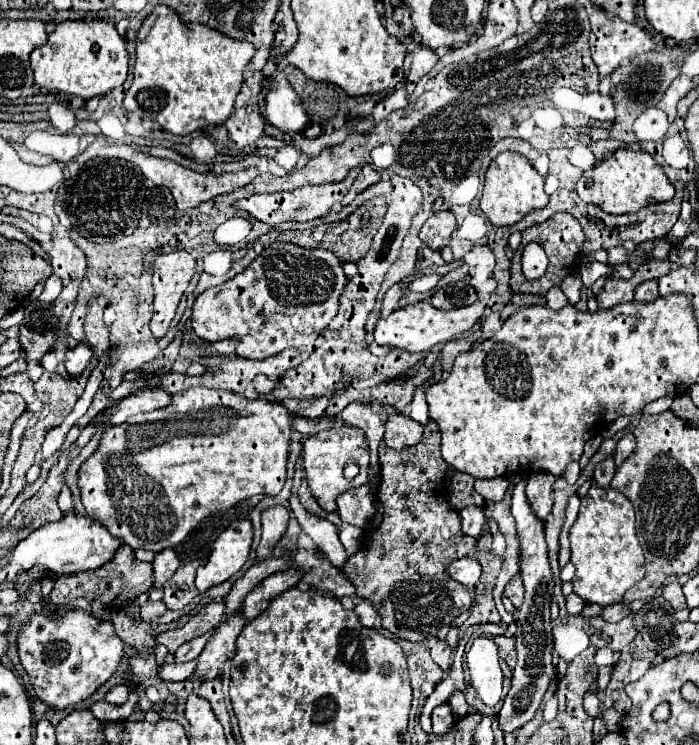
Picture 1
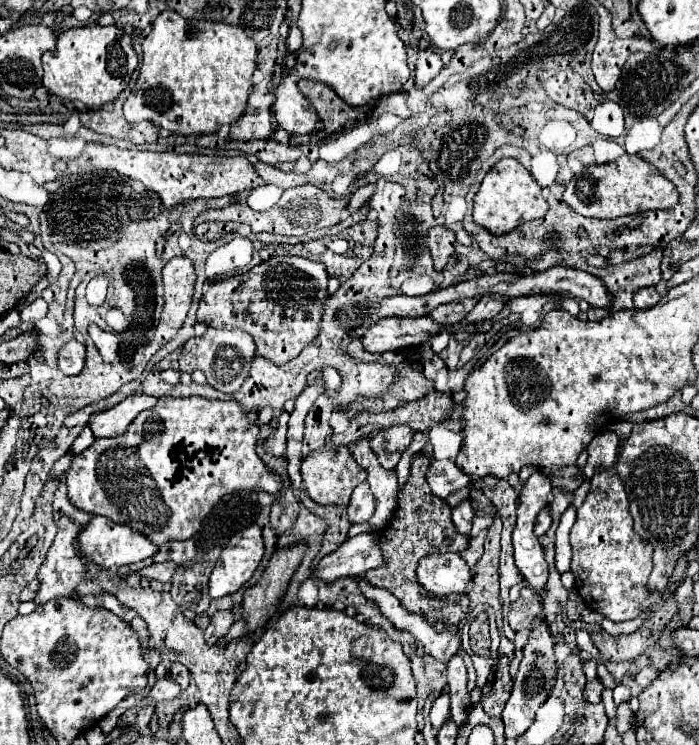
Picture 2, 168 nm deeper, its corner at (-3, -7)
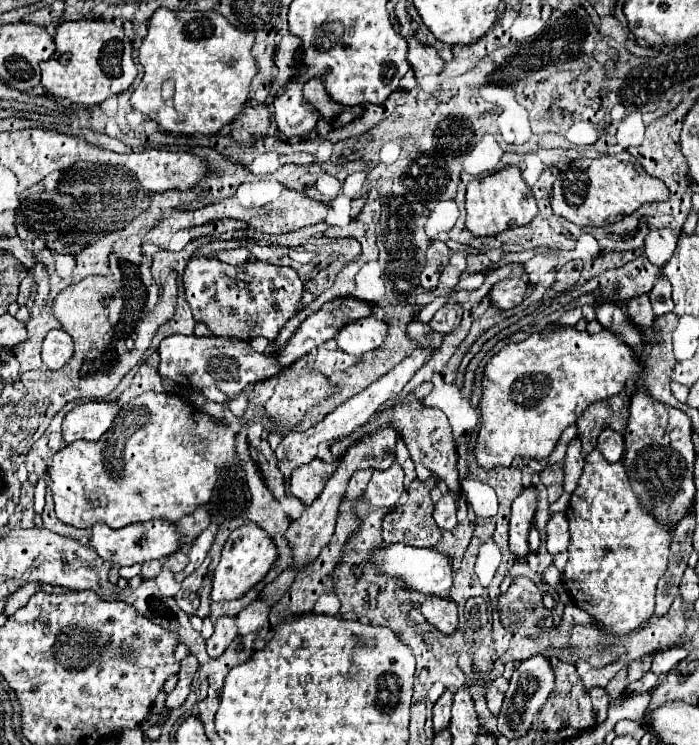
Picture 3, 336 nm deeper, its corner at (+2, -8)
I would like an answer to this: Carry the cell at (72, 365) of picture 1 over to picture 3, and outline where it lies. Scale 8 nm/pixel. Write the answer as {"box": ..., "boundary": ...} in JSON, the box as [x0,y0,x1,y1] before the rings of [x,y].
{"box":[41,330,73,370],"boundary":[[[51,330],[43,342],[41,358],[49,370],[59,370],[73,354],[73,340],[65,330]]]}

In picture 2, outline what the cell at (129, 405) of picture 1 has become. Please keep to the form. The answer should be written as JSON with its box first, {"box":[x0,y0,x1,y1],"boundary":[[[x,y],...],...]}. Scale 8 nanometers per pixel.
{"box":[90,395,156,437],"boundary":[[[130,395],[116,407],[96,413],[90,417],[90,429],[96,437],[118,437],[126,427],[138,417],[138,413],[148,411],[156,405],[156,397],[150,395]]]}

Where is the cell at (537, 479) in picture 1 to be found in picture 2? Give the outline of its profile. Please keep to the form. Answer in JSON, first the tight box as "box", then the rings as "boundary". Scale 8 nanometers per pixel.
{"box":[536,509,552,535],"boundary":[[[544,509],[538,513],[538,521],[536,521],[536,533],[538,535],[544,535],[548,529],[550,529],[550,523],[552,523],[552,517],[550,517],[550,511]]]}

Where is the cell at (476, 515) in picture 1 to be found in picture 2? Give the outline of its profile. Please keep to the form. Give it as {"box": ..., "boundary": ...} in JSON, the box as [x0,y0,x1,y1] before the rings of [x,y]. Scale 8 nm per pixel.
{"box":[452,501,474,535],"boundary":[[[462,501],[458,507],[452,509],[452,523],[458,533],[470,535],[472,521],[474,521],[474,507],[470,501]]]}

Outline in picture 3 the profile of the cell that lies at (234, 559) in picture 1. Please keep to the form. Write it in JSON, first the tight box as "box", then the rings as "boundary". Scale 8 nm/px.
{"box":[211,522,279,602],"boundary":[[[253,522],[243,524],[241,528],[231,532],[231,536],[227,538],[227,542],[223,546],[221,562],[213,576],[211,598],[215,602],[223,602],[223,600],[235,600],[235,598],[245,596],[255,584],[259,584],[265,578],[265,574],[271,570],[277,556],[279,556],[277,546],[275,546],[273,538],[269,534],[265,534],[265,530],[261,530]]]}

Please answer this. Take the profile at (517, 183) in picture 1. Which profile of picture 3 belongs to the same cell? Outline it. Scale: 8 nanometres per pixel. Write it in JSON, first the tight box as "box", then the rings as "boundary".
{"box":[467,166,537,236],"boundary":[[[507,166],[491,176],[475,178],[467,184],[467,228],[475,236],[495,236],[509,228],[529,224],[537,214],[531,188],[523,182],[517,166]]]}

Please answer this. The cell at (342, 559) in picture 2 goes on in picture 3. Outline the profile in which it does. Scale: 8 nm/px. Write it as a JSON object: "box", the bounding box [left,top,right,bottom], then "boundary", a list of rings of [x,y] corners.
{"box":[371,544,453,598],"boundary":[[[391,544],[389,548],[381,548],[381,550],[373,552],[371,560],[373,560],[373,564],[379,566],[379,570],[383,574],[389,574],[389,576],[403,580],[413,592],[419,592],[419,594],[445,598],[449,594],[451,584],[453,584],[453,570],[451,570],[449,558],[445,558],[443,554],[429,550],[429,548],[415,548],[415,546],[407,546],[407,544]]]}

